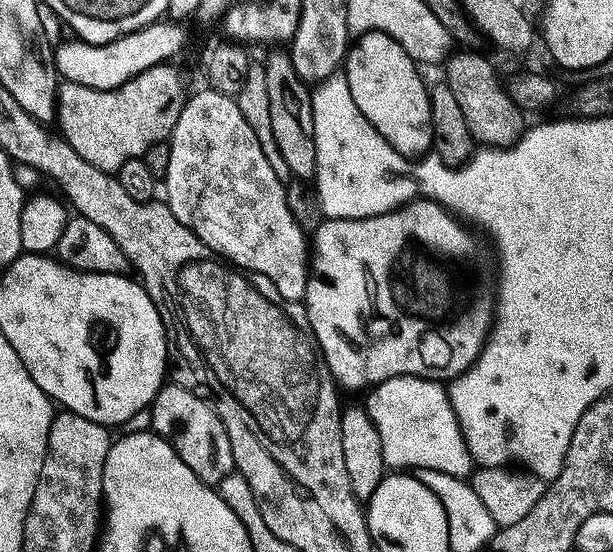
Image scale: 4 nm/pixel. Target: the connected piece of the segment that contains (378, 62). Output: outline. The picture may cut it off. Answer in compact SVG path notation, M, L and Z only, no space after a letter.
M366 33L356 38L355 44L348 52L348 58L343 66L343 75L348 79L351 87L351 95L355 95L355 107L363 111L367 123L395 147L403 156L410 159L421 159L434 148L433 140L433 112L431 111L430 86L425 86L425 81L421 78L422 70L416 61L391 39L391 35L386 33Z

